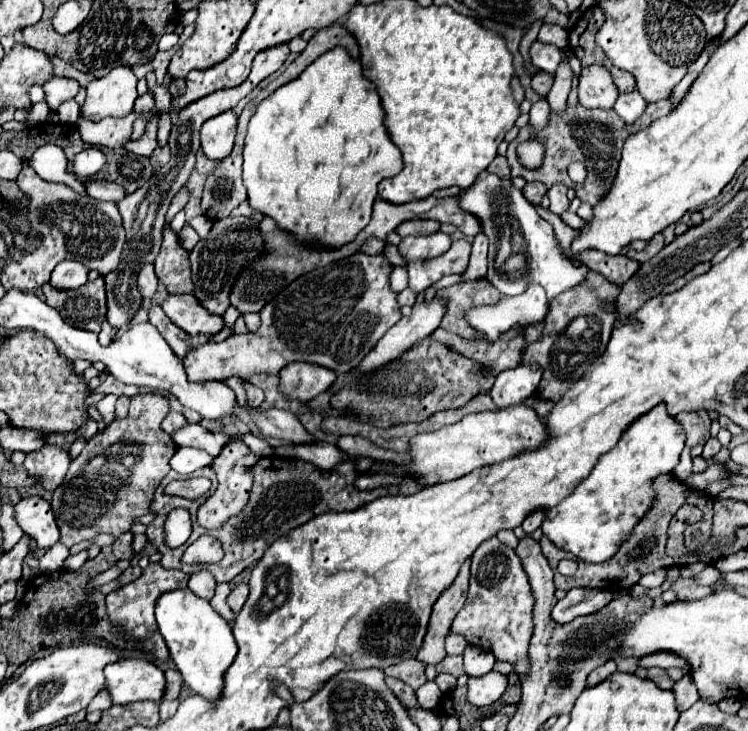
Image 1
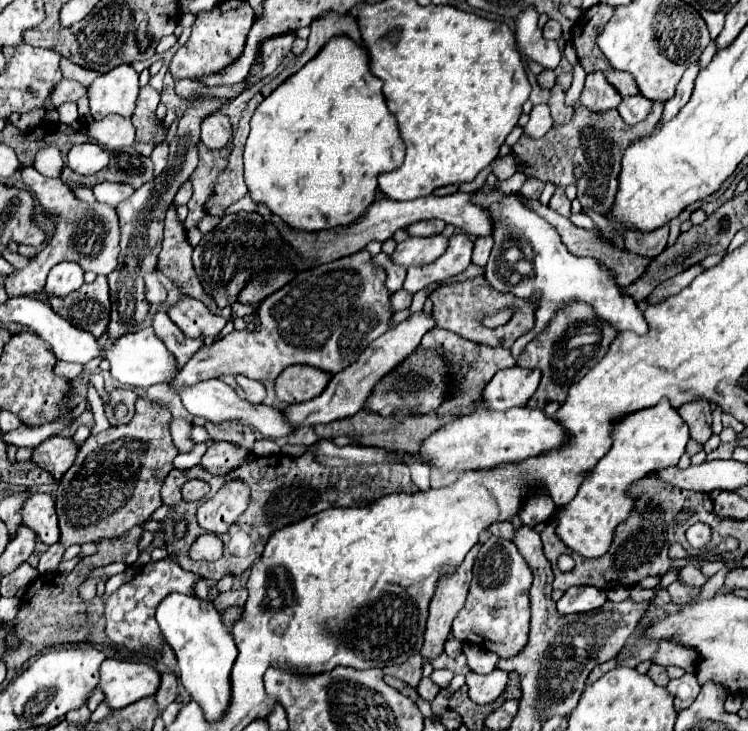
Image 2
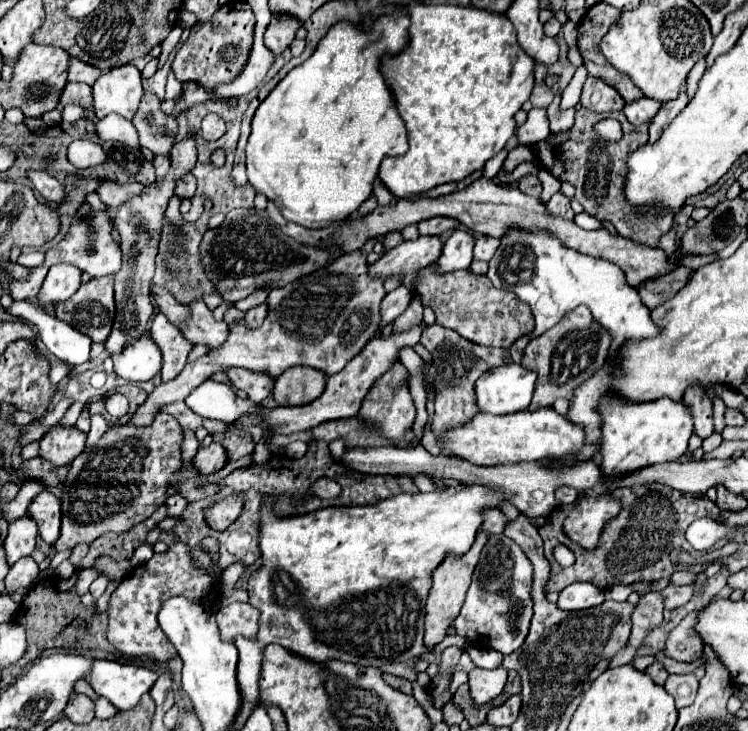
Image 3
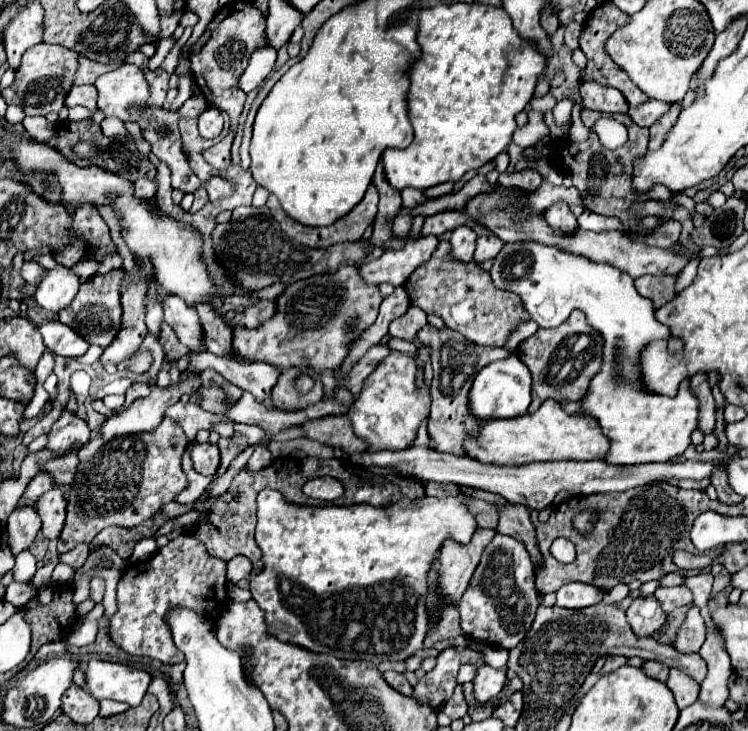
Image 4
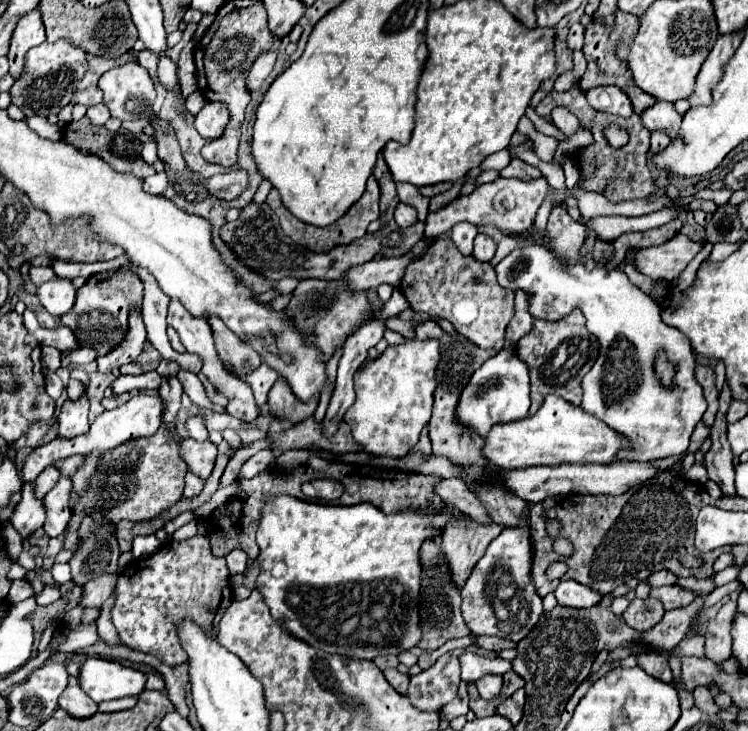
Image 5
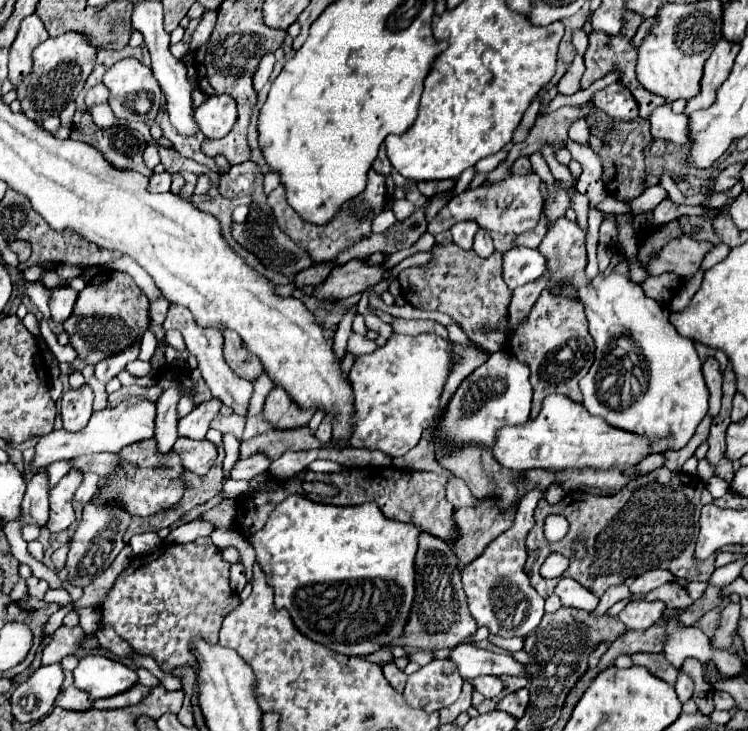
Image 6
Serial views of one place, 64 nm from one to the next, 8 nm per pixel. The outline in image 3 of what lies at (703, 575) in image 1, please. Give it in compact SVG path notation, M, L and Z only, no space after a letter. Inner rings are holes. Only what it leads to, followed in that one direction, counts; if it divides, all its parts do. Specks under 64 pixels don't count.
M678 570L672 574L672 584L696 584L698 574L690 572L690 570Z

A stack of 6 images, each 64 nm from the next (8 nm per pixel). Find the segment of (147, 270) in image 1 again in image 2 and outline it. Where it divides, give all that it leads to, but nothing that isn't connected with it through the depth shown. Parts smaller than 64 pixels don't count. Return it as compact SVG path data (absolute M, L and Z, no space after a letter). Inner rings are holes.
M148 272L148 274L144 276L144 286L146 286L144 294L146 294L146 300L148 300L148 302L164 302L164 300L166 300L166 290L164 290L162 284L158 282L156 272Z

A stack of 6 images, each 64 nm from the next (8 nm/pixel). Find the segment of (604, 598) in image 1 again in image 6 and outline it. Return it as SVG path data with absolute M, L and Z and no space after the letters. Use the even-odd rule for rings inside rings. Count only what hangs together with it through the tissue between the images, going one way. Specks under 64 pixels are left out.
M562 578L554 588L554 594L562 600L562 606L574 606L588 612L592 612L598 606L598 598L572 578Z

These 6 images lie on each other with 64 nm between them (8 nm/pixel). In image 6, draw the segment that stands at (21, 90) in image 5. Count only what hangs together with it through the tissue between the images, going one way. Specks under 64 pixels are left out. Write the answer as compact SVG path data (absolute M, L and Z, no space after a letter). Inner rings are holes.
M76 32L58 38L48 38L46 42L36 46L32 52L34 70L16 86L22 112L32 120L60 116L64 106L78 96L86 78L90 76L94 68L94 56L96 48L92 48L92 44L84 40L84 36L76 36Z

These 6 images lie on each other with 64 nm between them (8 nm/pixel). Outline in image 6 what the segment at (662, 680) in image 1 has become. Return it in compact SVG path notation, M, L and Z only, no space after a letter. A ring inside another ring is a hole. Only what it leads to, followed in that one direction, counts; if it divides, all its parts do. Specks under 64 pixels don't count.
M634 654L632 656L632 662L636 666L644 666L648 668L650 674L654 674L656 678L668 682L668 684L676 684L676 676L678 676L678 670L672 670L668 660L664 660L664 654Z

